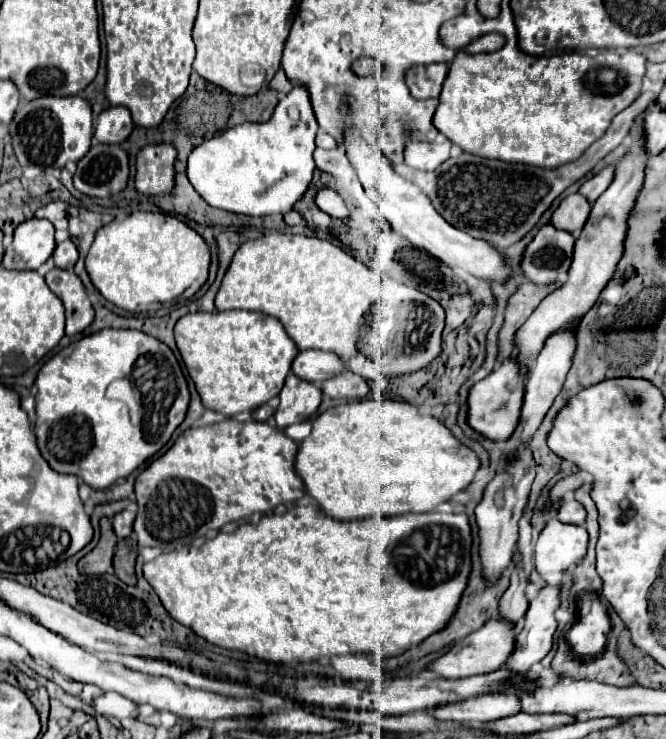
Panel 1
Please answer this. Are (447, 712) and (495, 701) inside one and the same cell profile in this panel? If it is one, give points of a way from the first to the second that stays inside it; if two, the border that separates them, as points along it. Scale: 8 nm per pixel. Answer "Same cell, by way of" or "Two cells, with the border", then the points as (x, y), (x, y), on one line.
Same cell, by way of (471, 715)

